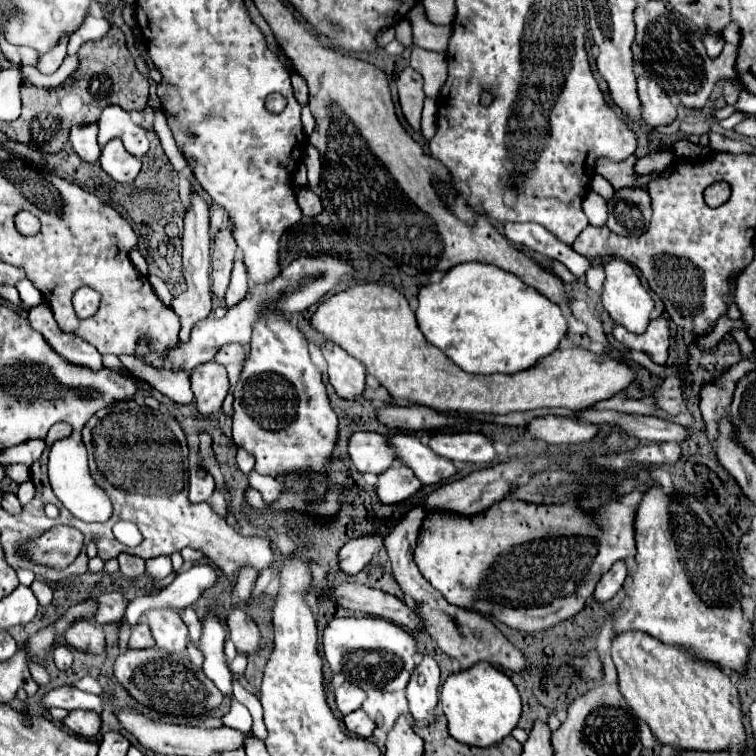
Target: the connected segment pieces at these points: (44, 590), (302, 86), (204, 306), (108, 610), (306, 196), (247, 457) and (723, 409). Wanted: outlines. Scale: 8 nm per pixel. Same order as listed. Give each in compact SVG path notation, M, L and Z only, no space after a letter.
M34 581L32 585L30 585L30 589L34 591L34 595L38 597L38 601L40 601L40 605L48 605L50 601L52 601L52 587L48 585L48 583L44 583L44 581Z
M290 71L290 77L292 77L292 87L294 87L294 93L296 93L296 97L298 97L298 101L302 103L302 105L306 105L308 103L308 85L306 85L306 81L302 79L302 75L298 73L298 71Z
M192 193L192 207L186 211L184 219L184 237L182 237L182 273L186 279L186 291L172 301L172 309L180 319L180 339L190 337L190 329L196 321L206 319L212 309L210 295L210 233L208 233L208 205L206 201Z
M110 591L110 593L102 593L96 597L96 613L94 619L98 623L112 623L112 621L120 621L124 615L124 609L128 605L128 601L118 593L118 591Z
M302 189L296 193L298 197L298 205L302 209L302 213L306 217L316 217L322 213L322 203L320 203L320 197L314 195L310 189Z
M236 447L236 463L242 473L250 473L254 469L254 457L242 447Z
M740 361L738 365L730 367L718 383L708 383L702 393L700 393L700 411L706 423L706 433L710 443L714 443L714 439L718 437L718 419L728 415L728 405L732 403L732 391L736 381L740 379L742 373L746 373L746 369L752 369L750 361Z

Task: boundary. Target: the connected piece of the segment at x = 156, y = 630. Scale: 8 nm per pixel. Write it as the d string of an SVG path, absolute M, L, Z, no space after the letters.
M150 609L144 615L152 637L160 649L182 653L188 643L188 627L174 609Z

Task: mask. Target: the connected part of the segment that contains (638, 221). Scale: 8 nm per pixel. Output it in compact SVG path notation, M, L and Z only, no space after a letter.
M622 187L608 199L606 225L618 235L642 235L650 225L650 217L650 197L642 187Z

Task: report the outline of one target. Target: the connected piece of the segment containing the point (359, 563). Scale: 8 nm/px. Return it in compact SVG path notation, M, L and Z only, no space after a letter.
M372 533L372 535L356 537L348 541L338 551L340 571L346 575L358 575L372 561L372 557L382 549L382 545L384 545L384 539L380 533Z

